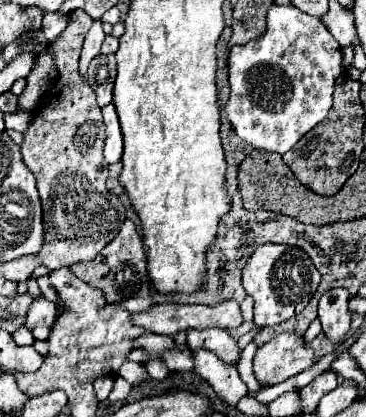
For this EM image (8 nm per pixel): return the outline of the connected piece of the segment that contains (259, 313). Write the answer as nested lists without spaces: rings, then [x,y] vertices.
[[[262,244],[250,256],[242,270],[242,286],[254,298],[254,324],[274,326],[296,316],[310,302],[312,294],[320,284],[320,272],[312,264],[310,256],[286,244]]]

